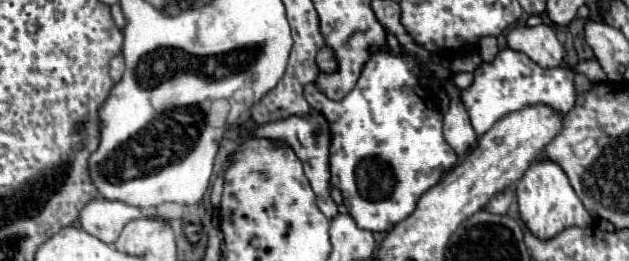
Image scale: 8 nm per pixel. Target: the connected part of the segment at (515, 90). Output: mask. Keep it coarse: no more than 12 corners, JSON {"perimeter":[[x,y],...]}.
{"perimeter":[[503,49],[461,91],[477,135],[529,105],[567,115],[569,65]]}

